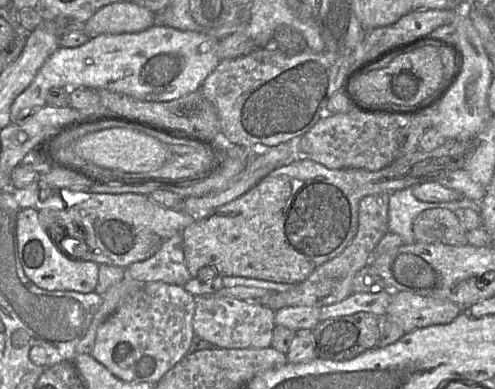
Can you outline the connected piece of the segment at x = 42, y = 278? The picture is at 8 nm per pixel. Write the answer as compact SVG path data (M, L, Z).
M20 209L16 225L17 252L25 275L39 288L48 291L90 293L98 282L99 264L68 257L52 241L39 221L38 211Z

